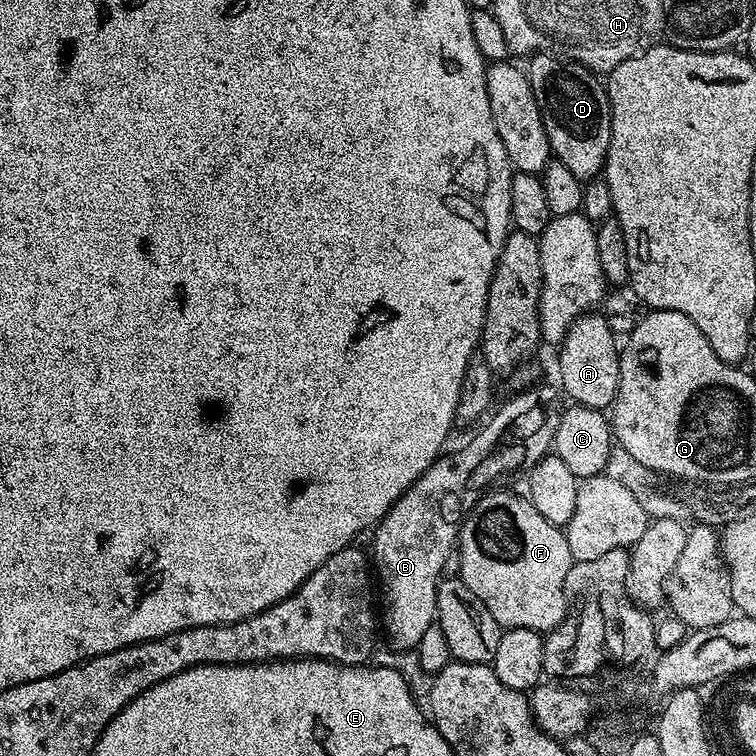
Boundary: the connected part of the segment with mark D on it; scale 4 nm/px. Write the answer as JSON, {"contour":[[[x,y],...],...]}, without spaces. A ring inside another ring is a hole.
{"contour":[[[551,51],[540,52],[527,61],[528,81],[534,90],[534,98],[540,103],[542,122],[546,126],[546,136],[552,147],[552,155],[562,162],[575,176],[585,182],[599,177],[604,171],[604,159],[610,146],[610,98],[605,81],[592,69],[576,60],[563,59]]]}

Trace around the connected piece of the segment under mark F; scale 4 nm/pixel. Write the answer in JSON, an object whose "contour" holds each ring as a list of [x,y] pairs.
{"contour":[[[508,490],[489,491],[481,496],[480,501],[466,513],[464,523],[460,526],[460,539],[458,541],[458,555],[460,557],[460,574],[458,578],[466,586],[470,586],[470,590],[474,590],[474,594],[478,594],[478,598],[482,598],[486,610],[490,610],[490,614],[494,614],[494,622],[498,622],[501,629],[525,628],[526,630],[547,634],[561,624],[568,612],[568,596],[564,593],[564,583],[566,582],[566,574],[571,570],[574,563],[570,554],[570,546],[566,542],[564,532],[557,525],[546,522],[546,518],[542,518],[542,514],[538,514],[538,510],[533,506],[531,500],[523,495],[520,495],[521,497],[515,496],[512,492],[504,491]]]}

